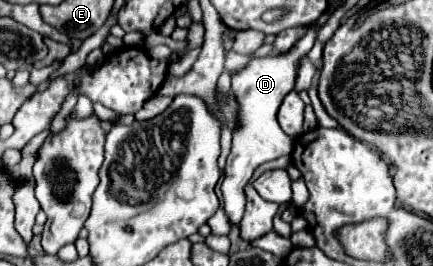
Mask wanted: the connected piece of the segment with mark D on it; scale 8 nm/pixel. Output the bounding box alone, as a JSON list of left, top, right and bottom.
[222,28,316,226]

